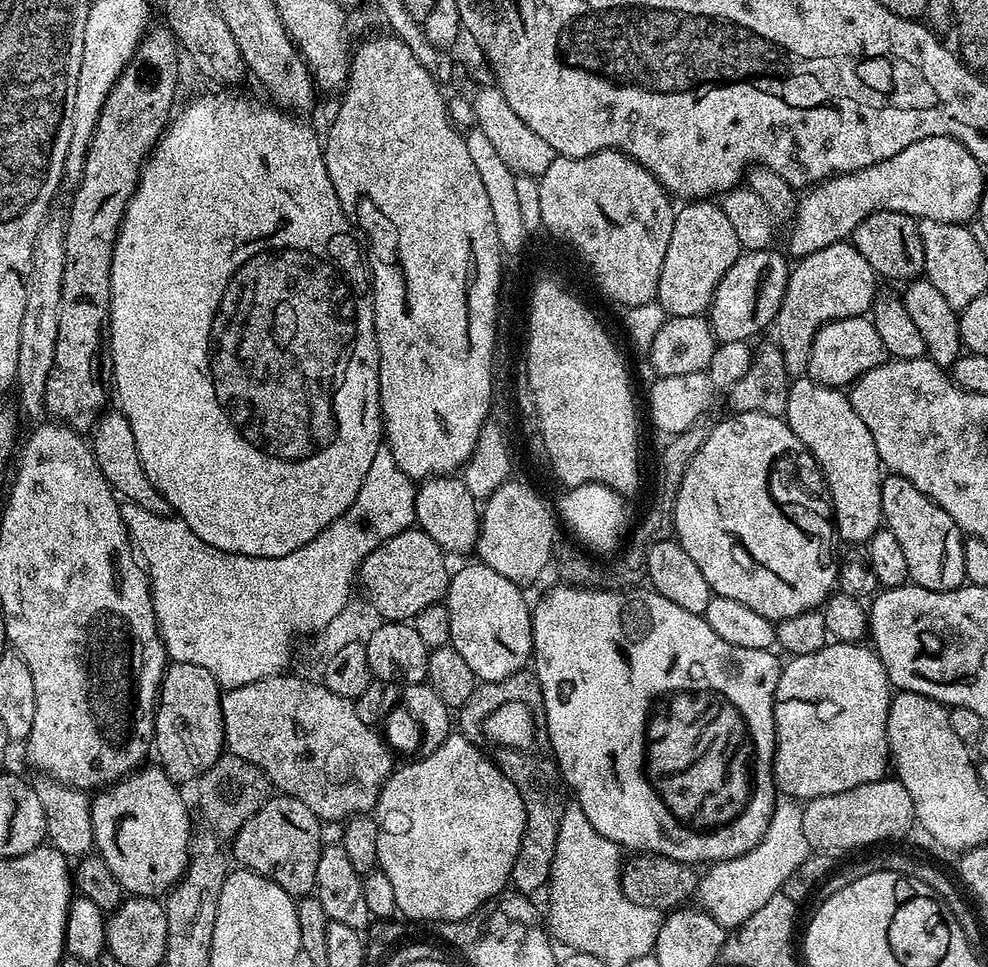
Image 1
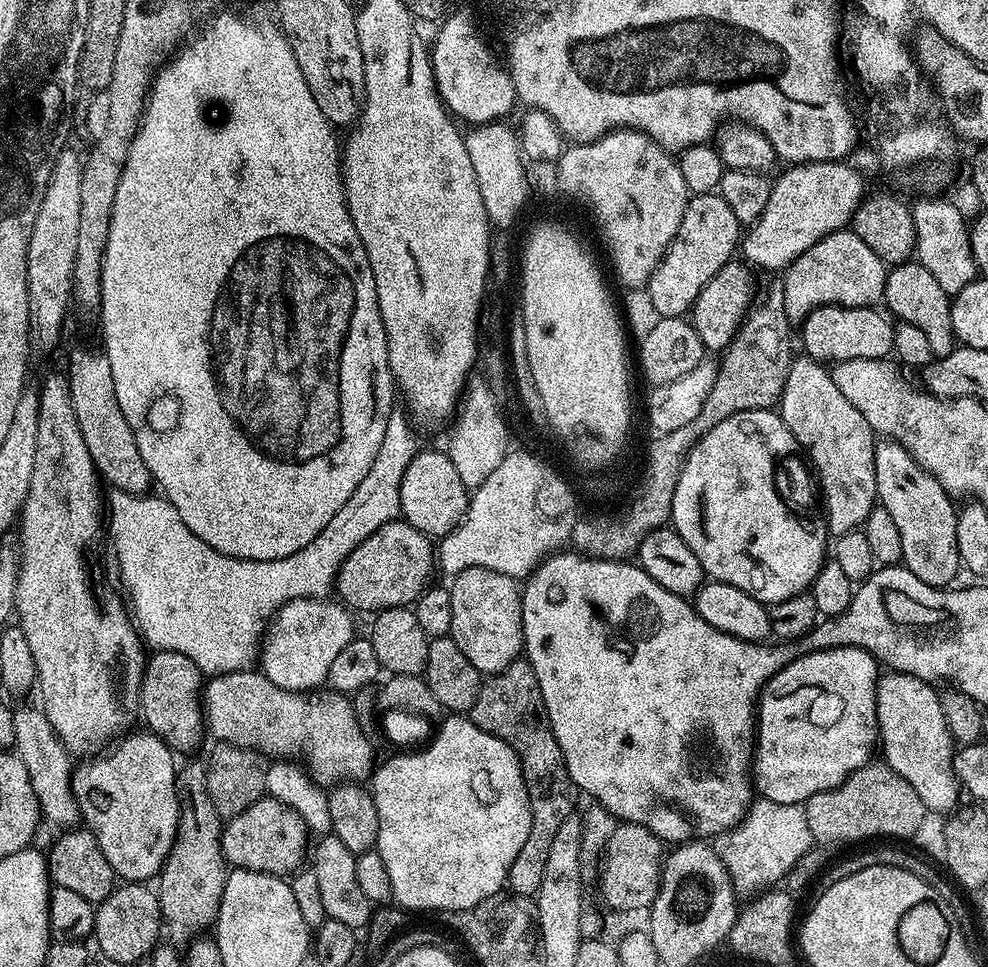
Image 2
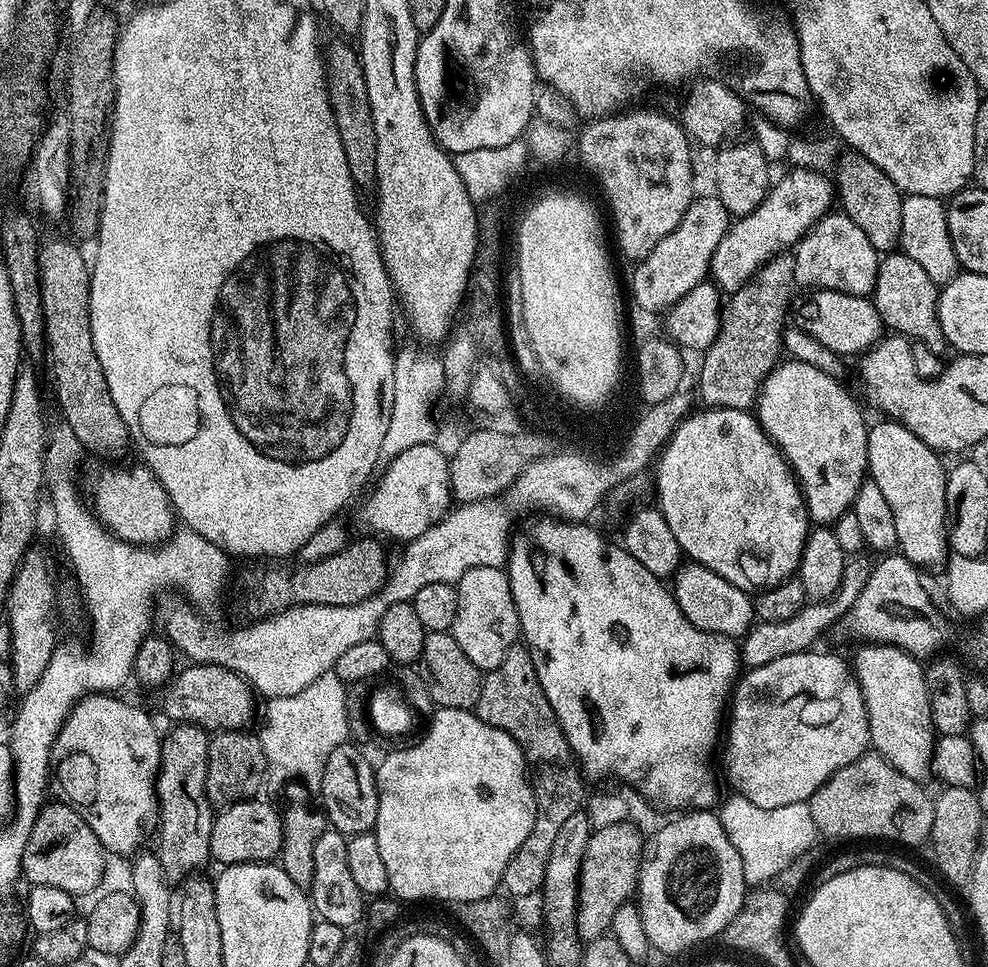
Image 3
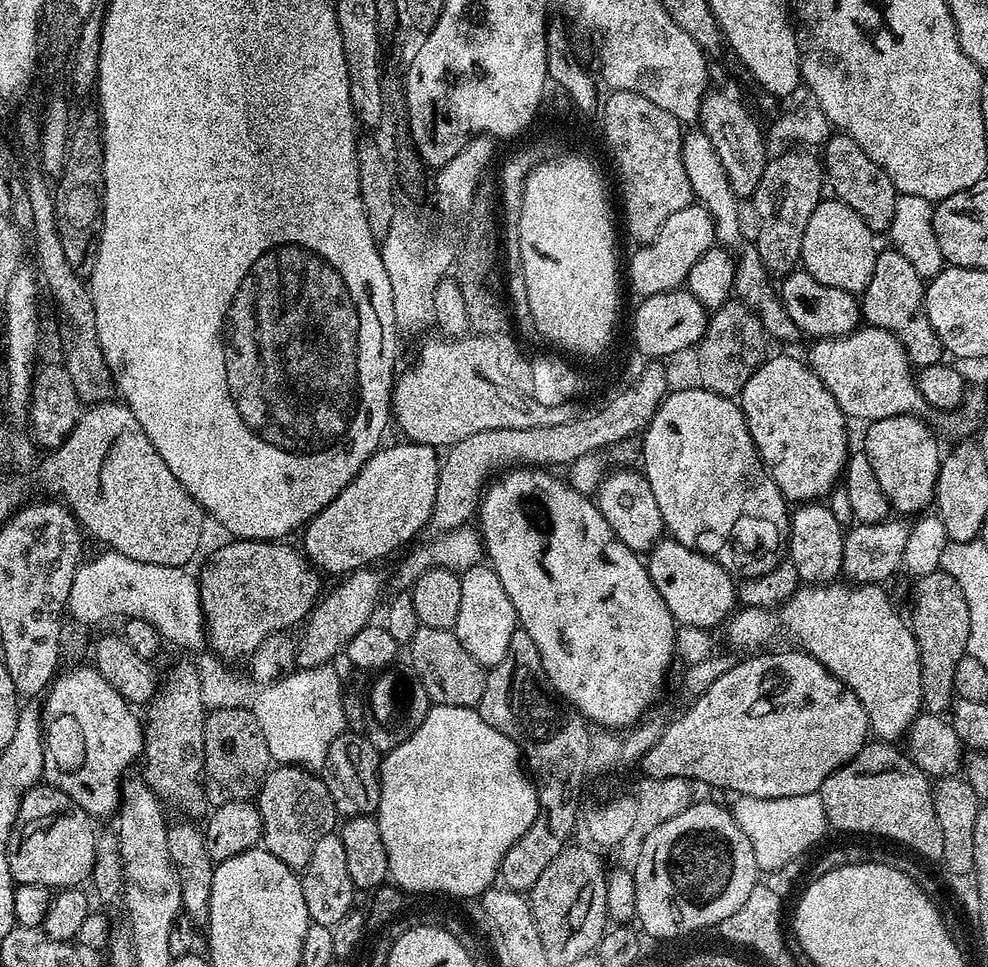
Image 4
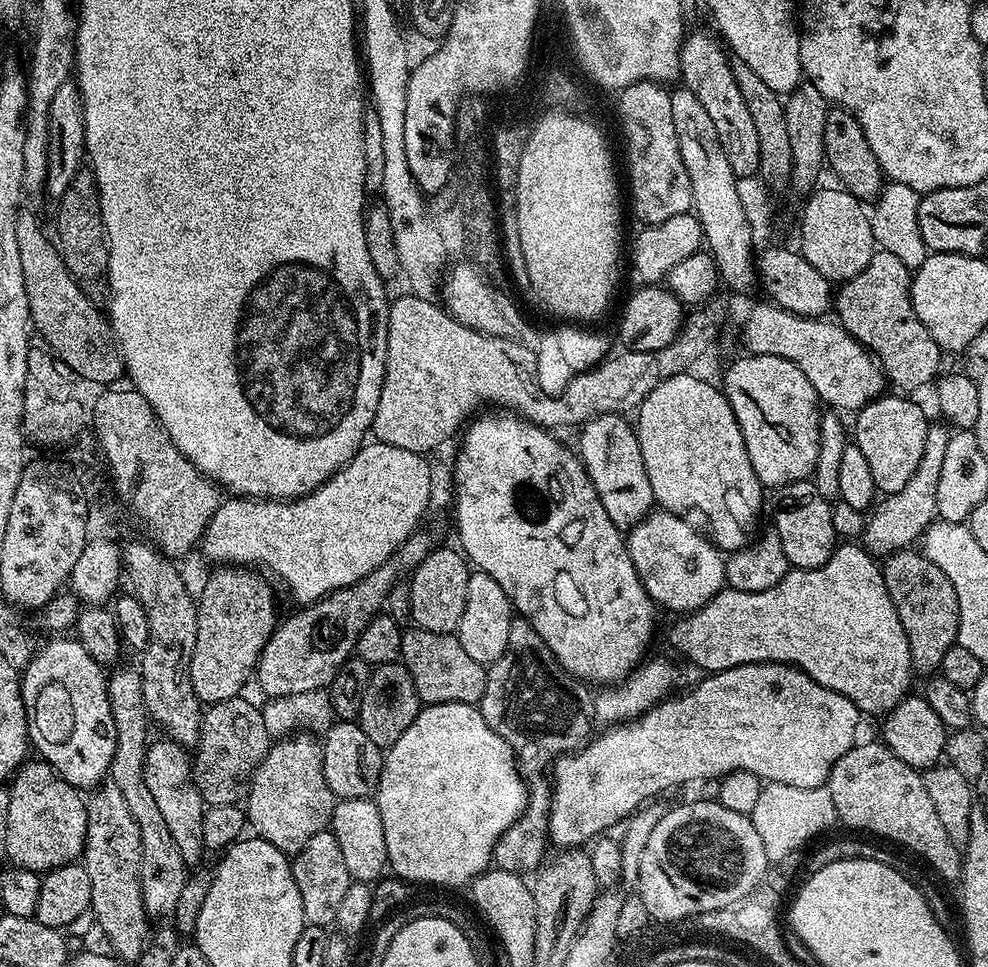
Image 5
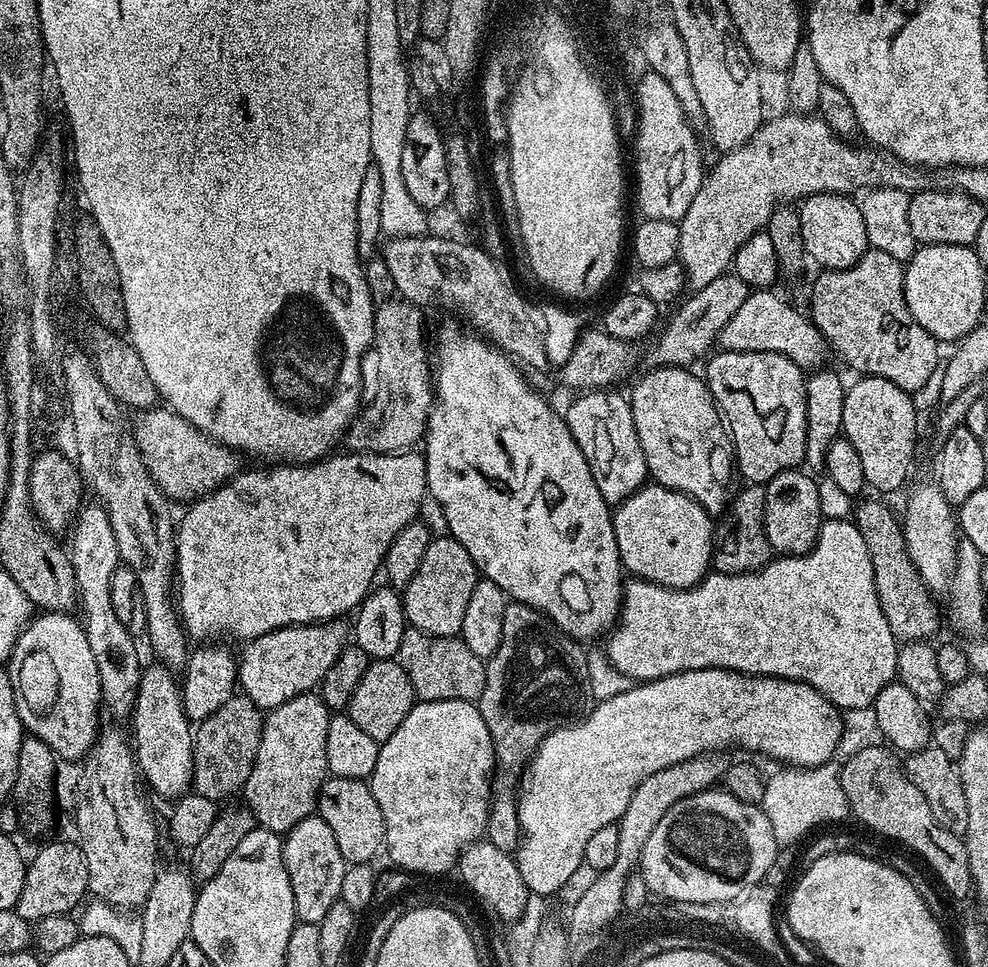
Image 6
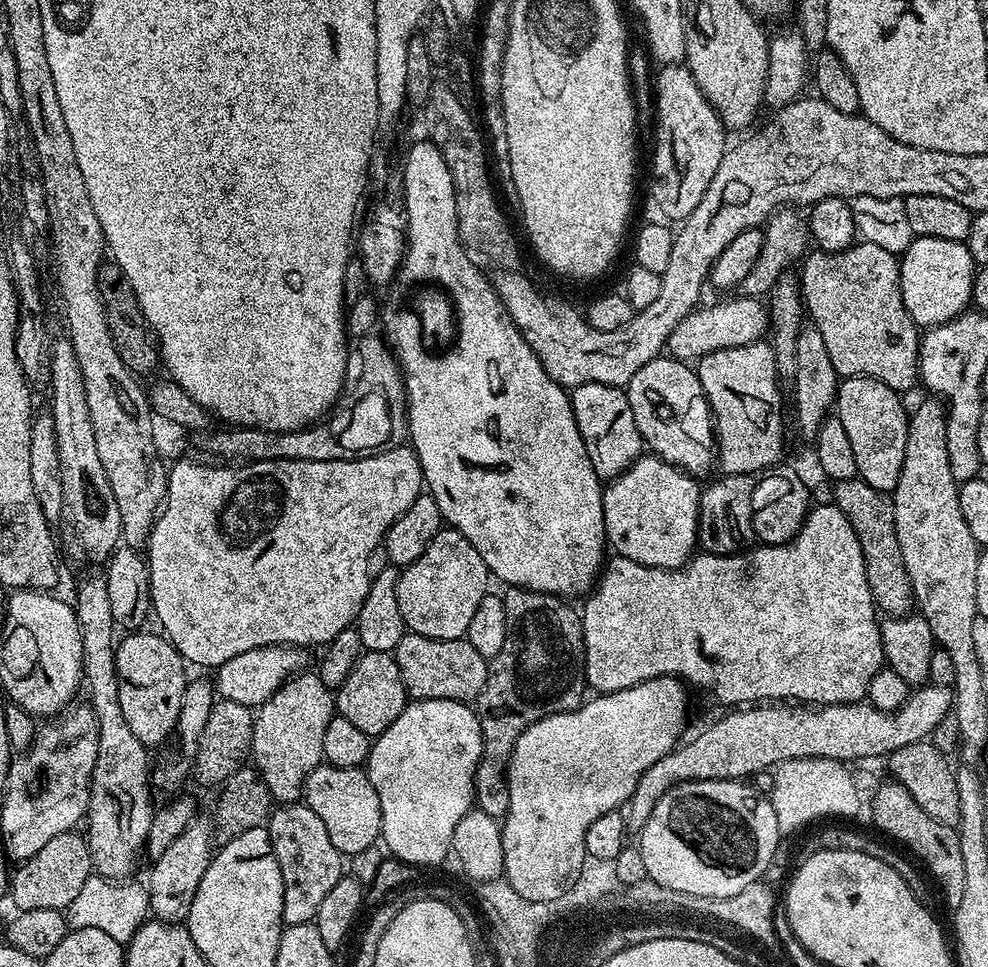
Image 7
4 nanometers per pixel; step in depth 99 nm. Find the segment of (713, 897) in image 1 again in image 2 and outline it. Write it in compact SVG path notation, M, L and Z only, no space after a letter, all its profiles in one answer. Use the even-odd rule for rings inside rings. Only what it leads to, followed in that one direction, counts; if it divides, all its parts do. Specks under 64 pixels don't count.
M756 798L743 820L723 833L724 848L719 849L720 857L728 870L728 879L737 893L759 894L771 889L786 874L814 841L806 814L799 804L783 804Z

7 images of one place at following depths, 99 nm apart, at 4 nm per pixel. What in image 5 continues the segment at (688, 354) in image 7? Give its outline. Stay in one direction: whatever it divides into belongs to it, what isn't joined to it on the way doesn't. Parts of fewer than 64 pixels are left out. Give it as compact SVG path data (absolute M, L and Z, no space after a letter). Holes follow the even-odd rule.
M763 303L754 305L744 320L745 353L777 356L786 358L786 362L794 362L794 366L810 378L810 386L814 386L821 401L841 413L855 414L885 391L886 377L876 357L835 319L799 316L777 304Z

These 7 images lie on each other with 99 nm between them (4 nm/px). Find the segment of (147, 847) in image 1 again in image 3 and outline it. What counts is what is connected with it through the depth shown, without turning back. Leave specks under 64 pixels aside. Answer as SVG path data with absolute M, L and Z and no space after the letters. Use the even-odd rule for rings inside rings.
M89 694L76 701L71 712L68 713L68 719L64 721L60 727L60 733L56 739L56 748L64 753L57 755L54 760L54 788L60 791L59 799L65 804L69 804L74 811L79 814L86 822L86 826L90 826L90 830L94 830L94 834L98 838L98 842L104 847L105 853L116 856L128 856L139 853L140 848L144 844L144 839L148 836L148 831L155 829L158 824L158 805L156 802L156 774L160 771L160 746L162 743L161 733L156 733L156 724L139 708L136 704L127 704L121 697L116 694Z

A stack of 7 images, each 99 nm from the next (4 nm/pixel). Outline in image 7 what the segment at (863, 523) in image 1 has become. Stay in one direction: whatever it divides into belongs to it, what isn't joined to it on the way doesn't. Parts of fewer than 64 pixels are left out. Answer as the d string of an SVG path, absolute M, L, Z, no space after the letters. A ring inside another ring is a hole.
M759 339L754 341L753 344L734 346L724 350L714 350L710 354L700 357L698 361L698 375L700 377L700 385L705 396L708 397L708 406L712 409L714 417L714 444L718 449L719 471L724 474L760 474L765 470L771 469L773 466L779 465L781 463L780 455L784 452L784 402L786 406L786 396L784 398L783 394L780 393L782 381L779 372L776 370L776 359L774 358L774 350L771 343Z

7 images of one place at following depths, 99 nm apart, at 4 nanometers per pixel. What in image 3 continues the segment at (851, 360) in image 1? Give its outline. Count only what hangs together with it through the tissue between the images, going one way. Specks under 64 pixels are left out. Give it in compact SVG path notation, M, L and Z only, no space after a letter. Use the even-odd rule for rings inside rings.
M813 288L803 294L801 308L794 312L794 316L800 319L797 320L798 326L810 334L810 338L818 338L826 350L834 350L842 358L856 358L881 340L885 331L884 323L880 321L878 310L868 296L855 296L825 288Z

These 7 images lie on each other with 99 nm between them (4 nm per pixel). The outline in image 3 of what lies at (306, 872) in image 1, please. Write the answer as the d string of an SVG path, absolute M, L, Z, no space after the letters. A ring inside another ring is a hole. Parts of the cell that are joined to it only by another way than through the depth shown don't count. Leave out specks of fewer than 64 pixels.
M253 798L243 800L237 804L229 804L228 807L219 809L215 813L212 829L210 830L210 850L211 859L217 860L217 865L227 866L230 864L263 864L272 862L280 855L282 846L282 824L280 822L281 813L272 804L267 804L267 799Z

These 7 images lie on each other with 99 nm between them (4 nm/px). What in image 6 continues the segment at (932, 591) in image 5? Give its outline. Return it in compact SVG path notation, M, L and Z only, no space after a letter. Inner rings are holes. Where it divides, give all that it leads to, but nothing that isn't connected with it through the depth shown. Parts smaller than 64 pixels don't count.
M863 500L856 508L854 523L872 555L874 586L878 590L878 602L882 602L882 614L886 614L886 622L890 622L897 642L927 641L940 624L940 612L932 601L935 600L933 593L922 582L906 550L901 517L897 513L895 516L880 500Z

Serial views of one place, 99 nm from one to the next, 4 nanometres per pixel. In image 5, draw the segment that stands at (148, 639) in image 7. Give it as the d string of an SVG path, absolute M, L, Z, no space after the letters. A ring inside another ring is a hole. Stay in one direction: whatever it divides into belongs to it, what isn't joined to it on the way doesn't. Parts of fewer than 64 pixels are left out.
M161 738L161 740L153 739L149 743L144 763L146 786L150 789L162 818L166 818L166 827L170 829L170 834L174 837L174 846L178 846L182 862L186 866L199 865L201 863L199 860L206 855L204 846L206 805L196 781L192 779L192 762L193 757L185 745Z

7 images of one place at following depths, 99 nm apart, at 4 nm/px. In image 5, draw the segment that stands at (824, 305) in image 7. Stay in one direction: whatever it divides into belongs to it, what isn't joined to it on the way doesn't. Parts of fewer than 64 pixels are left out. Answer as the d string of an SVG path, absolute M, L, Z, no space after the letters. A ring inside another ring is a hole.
M877 251L866 270L843 281L834 296L834 316L844 329L876 357L887 383L904 394L916 394L919 388L933 383L941 375L938 342L922 326L912 305L913 273L894 254Z

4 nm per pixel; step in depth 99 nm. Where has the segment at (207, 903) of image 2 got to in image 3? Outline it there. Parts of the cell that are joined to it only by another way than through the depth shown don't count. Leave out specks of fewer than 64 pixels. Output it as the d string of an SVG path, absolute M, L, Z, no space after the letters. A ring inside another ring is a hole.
M177 723L163 737L160 746L160 771L156 774L156 802L158 805L158 833L160 849L158 855L164 871L164 879L169 882L182 882L188 876L199 873L204 863L209 863L210 830L214 819L214 805L206 794L206 770L208 769L208 742L210 736L197 724Z

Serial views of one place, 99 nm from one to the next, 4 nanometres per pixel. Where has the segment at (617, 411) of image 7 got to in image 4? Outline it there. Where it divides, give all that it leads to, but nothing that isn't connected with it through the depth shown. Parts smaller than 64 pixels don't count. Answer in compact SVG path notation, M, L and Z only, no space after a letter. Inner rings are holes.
M643 471L616 472L605 475L599 488L594 493L594 499L602 518L610 522L610 530L632 552L647 554L652 551L658 541L665 535L666 529L662 522L662 510L658 510L658 502L654 499L654 490L650 490L650 482Z

